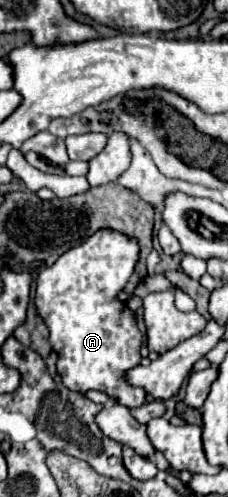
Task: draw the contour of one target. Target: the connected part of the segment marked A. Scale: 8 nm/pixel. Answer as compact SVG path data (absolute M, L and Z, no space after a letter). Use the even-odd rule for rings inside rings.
M100 229L92 237L88 237L82 245L60 255L54 265L40 269L36 279L36 299L34 299L38 315L44 319L50 331L52 349L58 353L56 367L62 377L62 383L70 391L78 391L78 393L86 393L90 389L108 393L116 397L120 405L126 405L130 409L140 407L146 401L146 391L140 387L132 387L126 381L126 371L140 365L142 333L136 327L134 311L130 311L128 305L118 299L118 293L124 289L130 275L134 273L138 255L140 255L140 243L136 237L128 237L112 229Z

